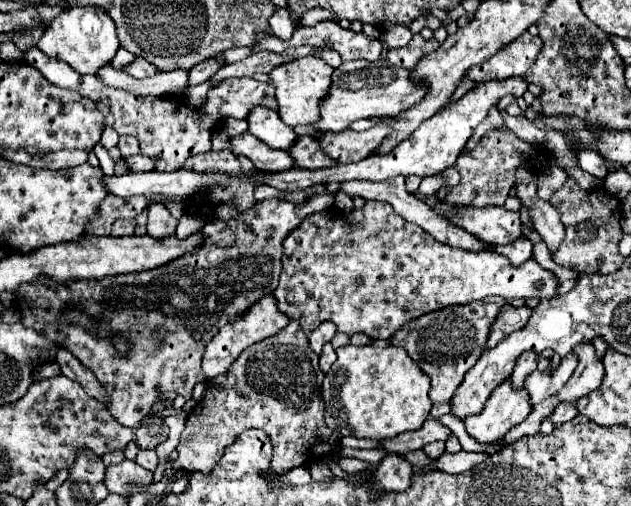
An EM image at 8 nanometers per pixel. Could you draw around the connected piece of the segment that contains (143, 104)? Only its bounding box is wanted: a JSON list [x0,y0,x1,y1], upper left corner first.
[25,48,275,172]

